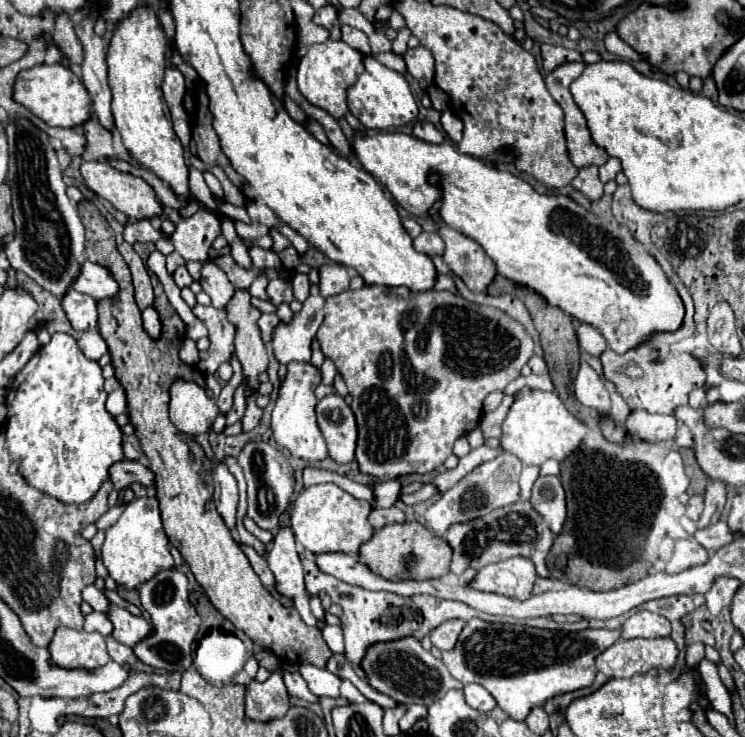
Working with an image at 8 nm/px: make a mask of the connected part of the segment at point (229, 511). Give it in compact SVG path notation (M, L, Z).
M226 464L214 470L214 502L218 514L224 518L230 530L236 530L236 508L238 508L238 486Z

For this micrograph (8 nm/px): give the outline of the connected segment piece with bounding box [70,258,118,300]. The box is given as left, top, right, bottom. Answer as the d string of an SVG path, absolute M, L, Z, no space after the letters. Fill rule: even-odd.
M82 258L82 270L80 270L78 278L70 284L70 288L74 288L76 292L82 292L82 294L88 294L96 300L110 298L118 292L118 284L110 276L110 272L102 266L88 262L86 258Z

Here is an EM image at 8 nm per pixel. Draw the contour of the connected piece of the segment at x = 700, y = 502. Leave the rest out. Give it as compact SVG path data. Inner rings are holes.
M696 494L696 496L690 496L688 504L686 504L686 514L698 522L700 520L700 514L702 514L702 508L704 508L704 496L702 494Z

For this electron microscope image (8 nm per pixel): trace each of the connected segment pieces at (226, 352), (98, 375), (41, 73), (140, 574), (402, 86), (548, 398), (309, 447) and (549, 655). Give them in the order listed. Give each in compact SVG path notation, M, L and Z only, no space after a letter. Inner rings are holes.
M196 304L192 308L194 316L198 316L206 328L208 328L208 338L210 338L210 348L208 348L208 358L198 362L198 368L204 374L214 374L218 364L230 362L230 356L234 354L234 326L226 318L224 310L218 310L214 306L202 306Z
M56 332L52 334L50 342L42 346L34 358L30 358L30 362L16 374L14 382L6 390L6 446L12 460L18 462L18 472L28 480L30 486L66 504L88 502L108 478L108 468L124 458L122 432L104 408L106 392L102 386L104 378L98 362L88 360L70 334Z
M42 64L30 70L20 70L14 80L14 102L28 108L34 116L44 120L48 126L62 126L74 128L84 124L90 118L90 94L84 82L66 66L62 64Z
M156 496L132 500L118 518L118 522L106 530L106 540L102 544L102 562L114 582L126 590L138 588L142 582L154 578L154 574L170 570L174 566L168 550L168 538L162 528Z
M366 54L362 58L362 64L364 64L364 72L348 88L348 108L362 122L362 126L372 130L388 130L388 128L398 128L402 124L412 122L418 114L418 108L404 76L380 64L372 54ZM356 102L362 104L360 110L358 106L354 106Z
M522 388L506 414L506 420L502 424L502 450L514 454L522 460L522 464L544 464L546 460L554 458L562 462L568 454L572 454L582 440L586 438L588 428L574 418L556 392L544 392L536 388Z
M290 362L288 372L282 378L278 398L272 410L272 434L274 440L292 452L292 456L298 456L306 462L316 462L328 456L326 442L322 438L322 432L318 428L316 420L316 386L320 384L320 368L312 366L310 362Z
M472 618L458 636L458 646L442 652L442 662L456 680L482 684L510 718L524 720L532 706L542 706L556 694L590 686L596 676L594 658L618 638L620 630L552 632Z

